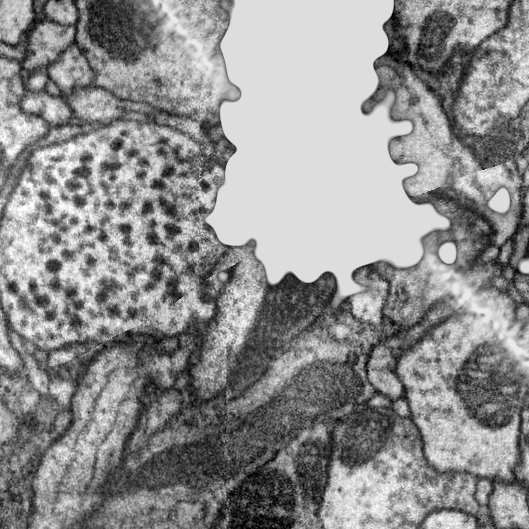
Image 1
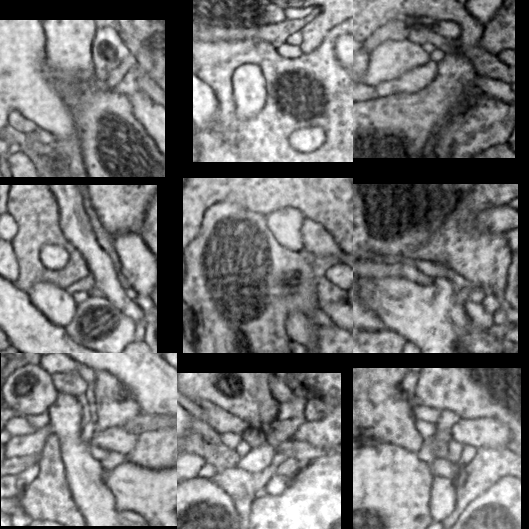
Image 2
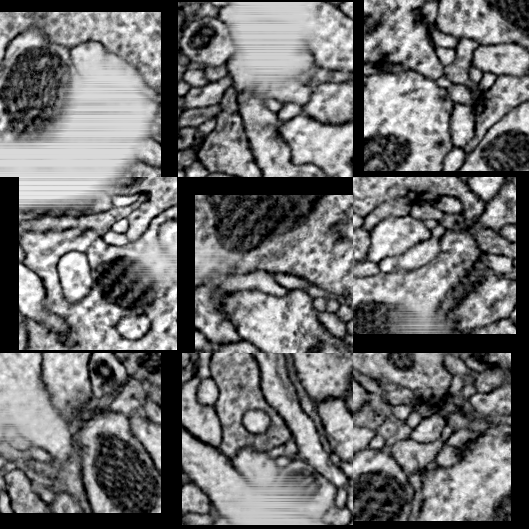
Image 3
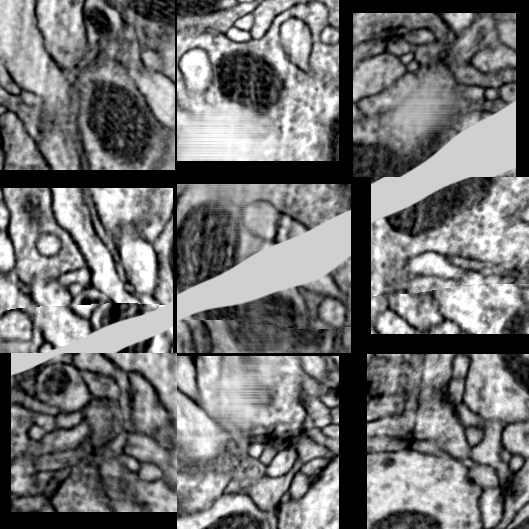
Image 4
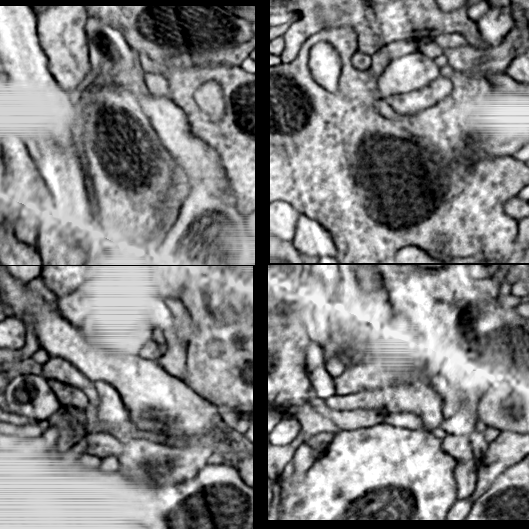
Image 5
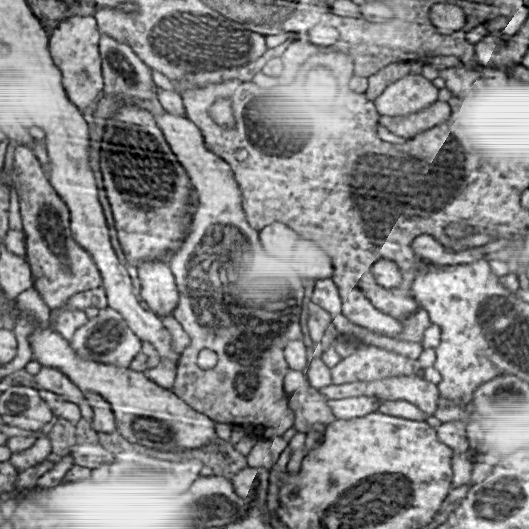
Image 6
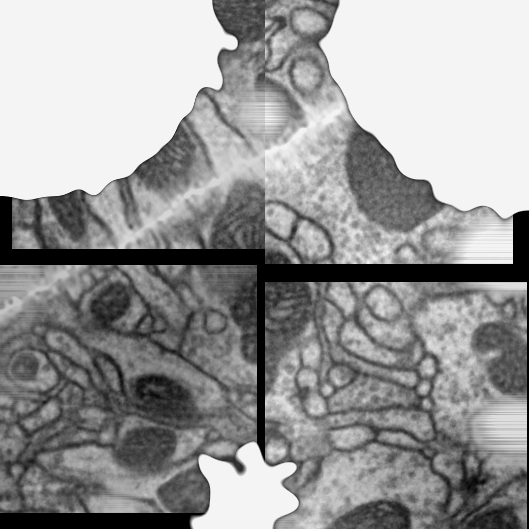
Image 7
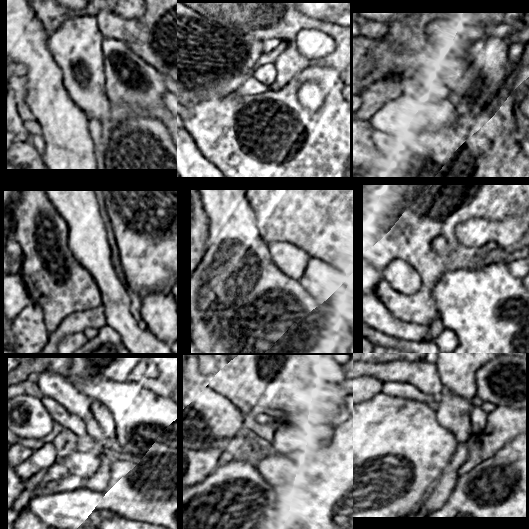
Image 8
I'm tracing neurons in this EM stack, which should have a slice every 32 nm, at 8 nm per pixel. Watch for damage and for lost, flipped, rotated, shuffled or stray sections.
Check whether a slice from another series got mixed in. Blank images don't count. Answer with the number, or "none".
1

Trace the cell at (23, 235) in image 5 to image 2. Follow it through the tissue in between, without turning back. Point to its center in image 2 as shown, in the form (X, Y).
(7, 229)

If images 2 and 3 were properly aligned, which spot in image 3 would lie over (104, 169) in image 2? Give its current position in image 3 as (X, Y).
(100, 487)

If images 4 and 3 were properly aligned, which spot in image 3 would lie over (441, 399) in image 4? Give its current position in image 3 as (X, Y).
(414, 21)

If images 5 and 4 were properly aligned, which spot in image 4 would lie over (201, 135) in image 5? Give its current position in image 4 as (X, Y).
(186, 102)

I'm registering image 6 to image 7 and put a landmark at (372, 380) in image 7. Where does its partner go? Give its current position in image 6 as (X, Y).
(377, 351)

